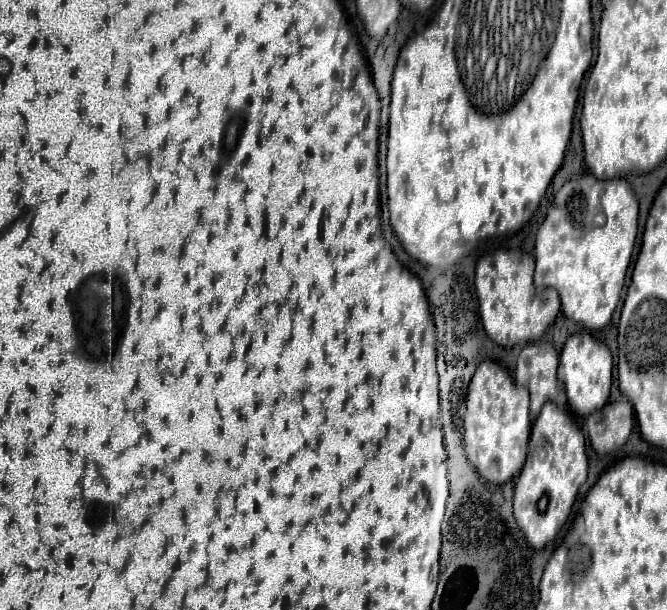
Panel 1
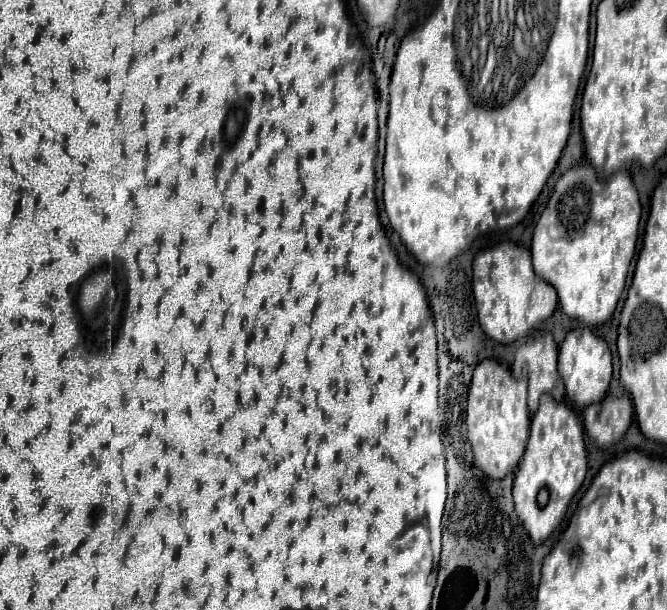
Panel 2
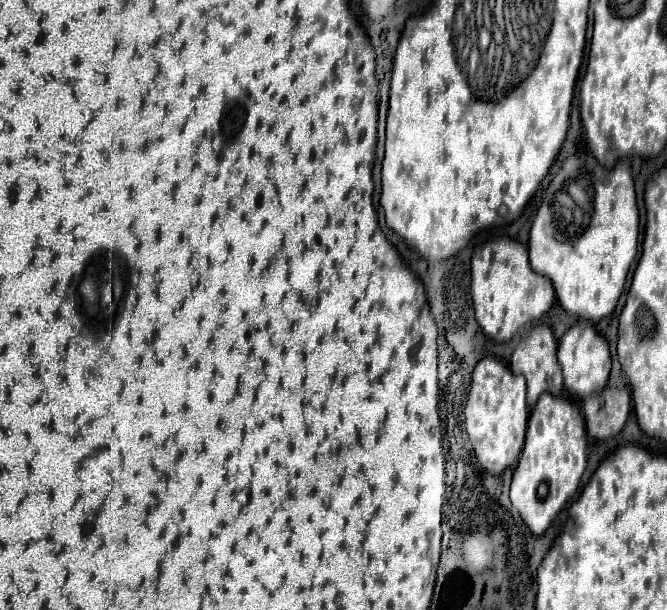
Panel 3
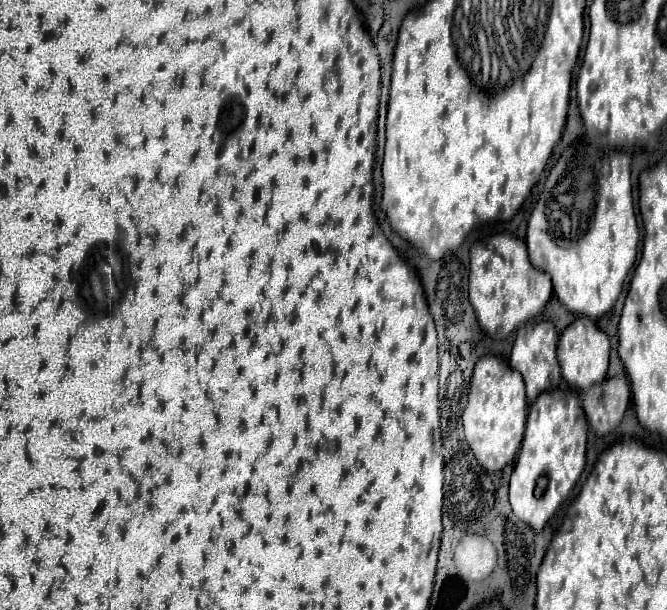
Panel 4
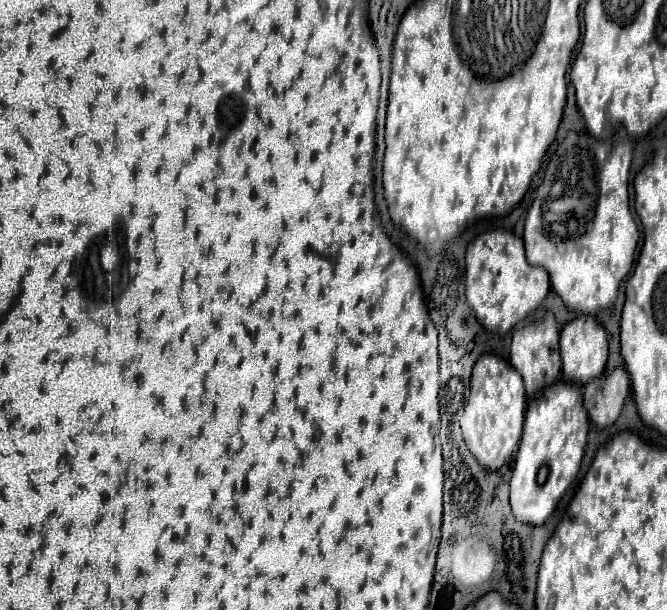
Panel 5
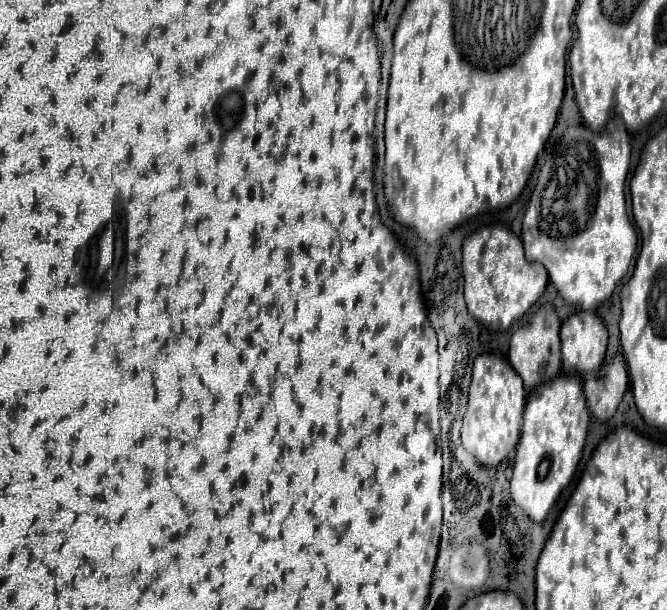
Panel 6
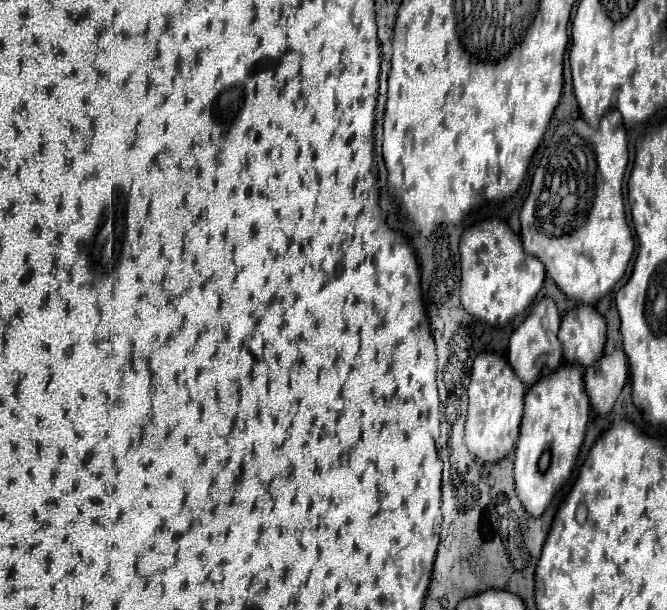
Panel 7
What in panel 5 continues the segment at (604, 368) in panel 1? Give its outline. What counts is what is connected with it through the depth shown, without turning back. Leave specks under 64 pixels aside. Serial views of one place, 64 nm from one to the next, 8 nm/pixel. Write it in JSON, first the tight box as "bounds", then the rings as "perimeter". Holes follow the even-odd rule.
{"bounds":[560,314,608,384],"perimeter":[[[580,314],[570,320],[560,332],[560,356],[562,356],[562,374],[566,380],[576,384],[586,384],[590,378],[596,378],[604,372],[608,358],[608,334],[604,326],[588,314]]]}

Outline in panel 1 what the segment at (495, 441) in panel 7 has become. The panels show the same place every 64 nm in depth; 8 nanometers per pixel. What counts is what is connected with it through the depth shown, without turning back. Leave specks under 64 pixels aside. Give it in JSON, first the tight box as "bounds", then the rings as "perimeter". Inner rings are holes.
{"bounds":[464,362,530,484],"perimeter":[[[480,362],[468,386],[464,416],[464,446],[468,460],[478,470],[478,474],[492,484],[504,484],[506,480],[512,480],[522,470],[526,460],[530,428],[528,390],[518,386],[510,372],[496,362]]]}

